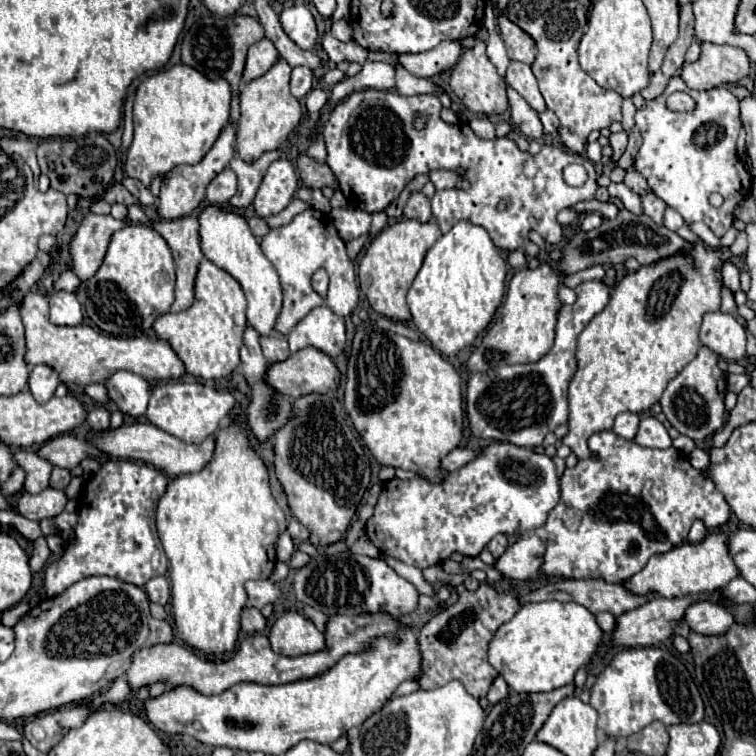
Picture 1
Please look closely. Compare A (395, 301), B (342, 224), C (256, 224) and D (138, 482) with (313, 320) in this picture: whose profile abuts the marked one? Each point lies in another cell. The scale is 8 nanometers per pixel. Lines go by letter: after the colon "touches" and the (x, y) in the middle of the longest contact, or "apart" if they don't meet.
A: apart
B: apart
C: apart
D: apart

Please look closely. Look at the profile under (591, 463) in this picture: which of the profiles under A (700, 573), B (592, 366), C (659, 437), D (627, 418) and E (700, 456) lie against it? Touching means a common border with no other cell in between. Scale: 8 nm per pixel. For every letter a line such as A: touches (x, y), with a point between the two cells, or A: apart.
A: touches (654, 555)
B: touches (587, 443)
C: touches (650, 447)
D: touches (620, 436)
E: touches (692, 465)

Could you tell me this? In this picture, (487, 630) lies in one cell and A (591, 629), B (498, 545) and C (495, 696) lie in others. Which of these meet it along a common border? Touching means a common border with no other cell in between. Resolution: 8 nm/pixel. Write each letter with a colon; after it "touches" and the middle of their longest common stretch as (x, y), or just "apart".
A: touches (492, 638)
B: apart
C: touches (490, 686)

